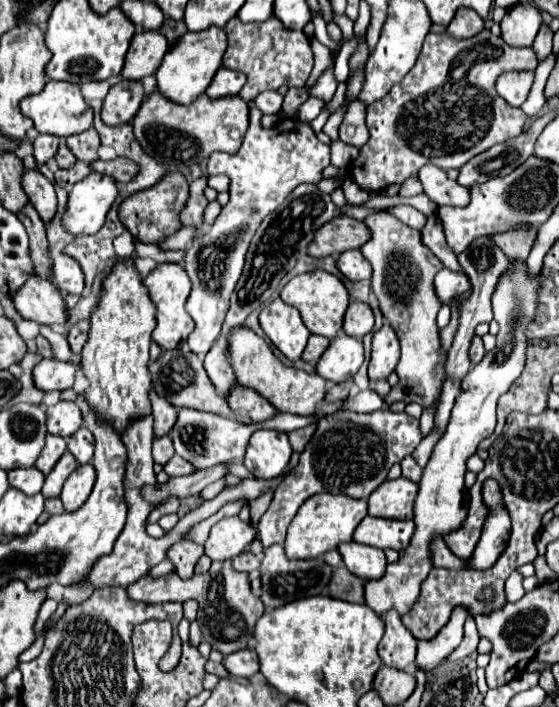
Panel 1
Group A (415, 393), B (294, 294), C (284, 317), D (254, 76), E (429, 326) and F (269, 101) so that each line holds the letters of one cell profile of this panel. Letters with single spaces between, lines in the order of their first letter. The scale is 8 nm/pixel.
A E
B
C
D
F

